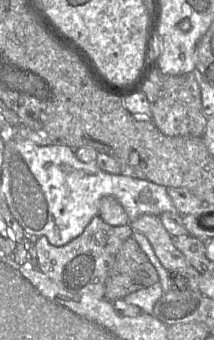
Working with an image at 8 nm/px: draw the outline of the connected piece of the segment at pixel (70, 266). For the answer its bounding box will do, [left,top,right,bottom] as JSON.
[34,216,132,298]

